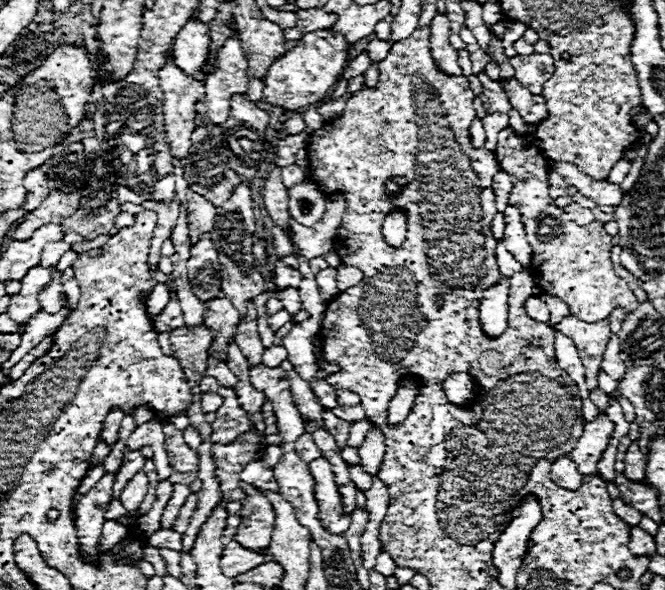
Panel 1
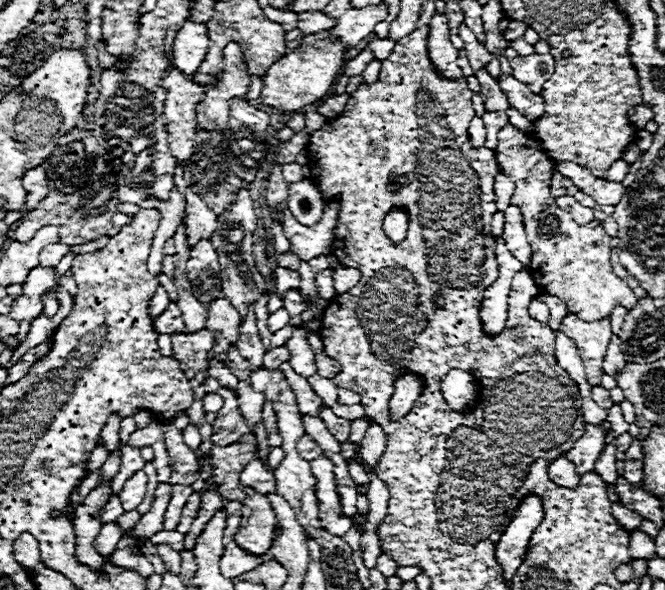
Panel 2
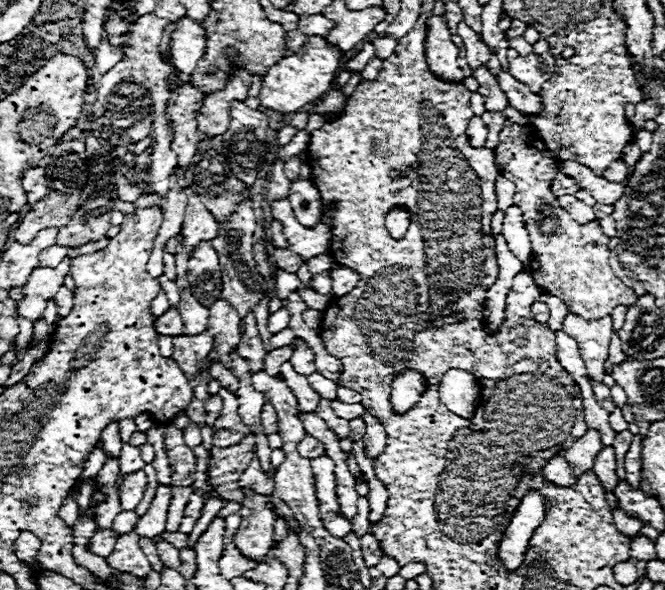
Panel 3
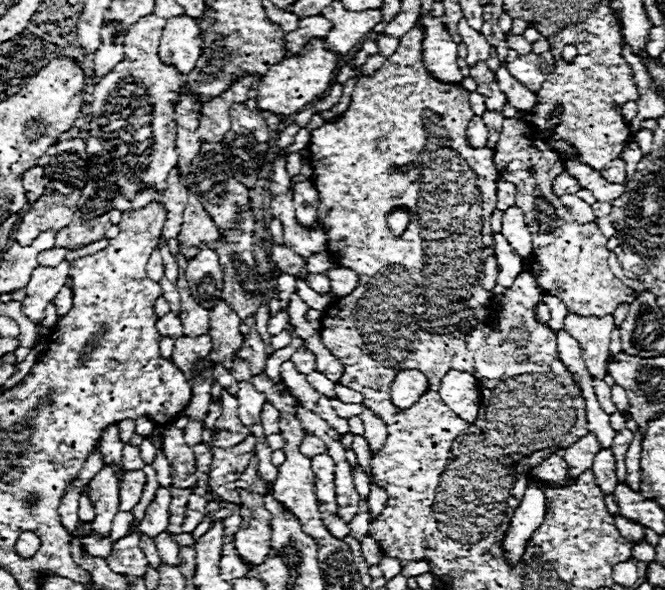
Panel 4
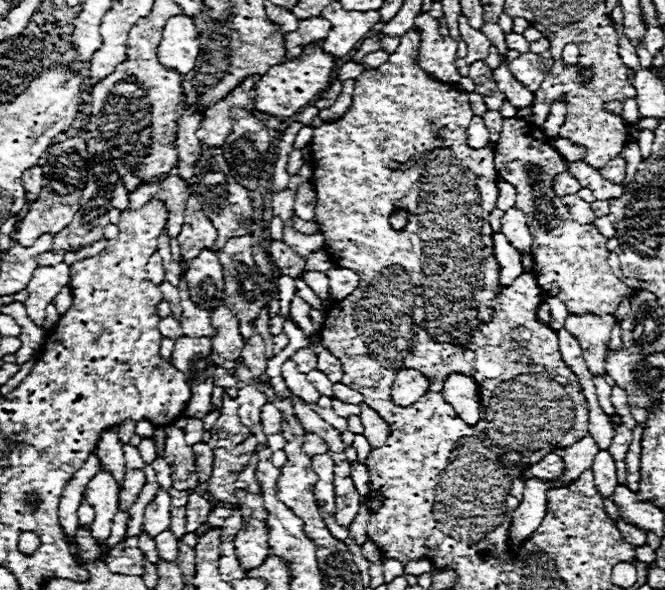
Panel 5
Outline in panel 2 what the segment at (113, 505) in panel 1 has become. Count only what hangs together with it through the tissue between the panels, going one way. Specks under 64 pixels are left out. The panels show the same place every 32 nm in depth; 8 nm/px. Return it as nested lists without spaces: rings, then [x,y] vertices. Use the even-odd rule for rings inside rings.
[[[110,496],[108,504],[102,508],[102,524],[106,522],[114,522],[118,516],[124,514],[124,508],[122,508],[122,502],[118,500],[118,496]]]

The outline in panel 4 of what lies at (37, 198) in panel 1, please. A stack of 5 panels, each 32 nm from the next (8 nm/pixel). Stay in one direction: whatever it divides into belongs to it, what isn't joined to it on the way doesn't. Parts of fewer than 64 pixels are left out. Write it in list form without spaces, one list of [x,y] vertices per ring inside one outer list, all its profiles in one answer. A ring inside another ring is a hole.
[[[40,166],[30,168],[24,176],[22,176],[22,184],[28,196],[28,204],[34,204],[46,190],[46,178],[44,178],[44,170]]]

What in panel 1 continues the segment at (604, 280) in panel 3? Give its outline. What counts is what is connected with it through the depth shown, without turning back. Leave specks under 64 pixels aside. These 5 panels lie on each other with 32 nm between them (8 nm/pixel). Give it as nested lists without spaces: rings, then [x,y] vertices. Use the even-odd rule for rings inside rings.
[[[508,126],[498,134],[498,148],[494,154],[500,168],[508,172],[514,182],[510,204],[520,210],[532,246],[530,274],[536,280],[536,286],[546,294],[562,298],[570,306],[570,312],[584,322],[606,320],[614,308],[622,308],[626,314],[634,312],[638,302],[628,284],[616,276],[610,262],[612,236],[600,222],[576,226],[572,220],[560,218],[560,214],[566,212],[554,206],[548,196],[548,164],[542,152]]]

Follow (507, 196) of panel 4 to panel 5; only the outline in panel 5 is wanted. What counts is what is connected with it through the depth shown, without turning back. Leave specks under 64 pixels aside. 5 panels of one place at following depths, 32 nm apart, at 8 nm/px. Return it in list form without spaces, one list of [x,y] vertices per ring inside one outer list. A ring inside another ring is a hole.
[[[498,180],[498,202],[496,202],[496,208],[508,210],[510,206],[514,206],[514,194],[516,194],[516,188],[512,184],[506,184],[504,180]]]

